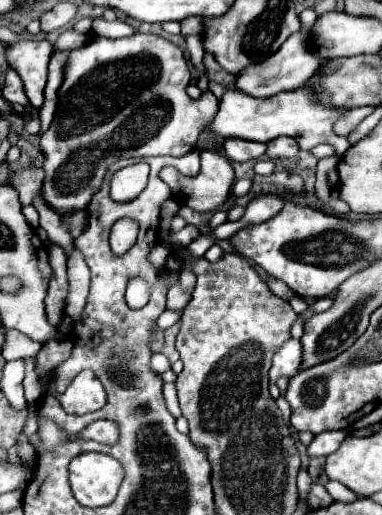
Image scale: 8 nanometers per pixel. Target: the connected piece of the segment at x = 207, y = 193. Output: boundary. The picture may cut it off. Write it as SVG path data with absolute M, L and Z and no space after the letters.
M203 150L201 152L201 172L197 176L183 176L177 168L165 166L161 170L161 180L173 190L173 198L179 202L185 202L185 206L195 208L197 212L215 212L231 194L231 186L235 182L235 172L231 162L221 156L219 152L213 150Z

